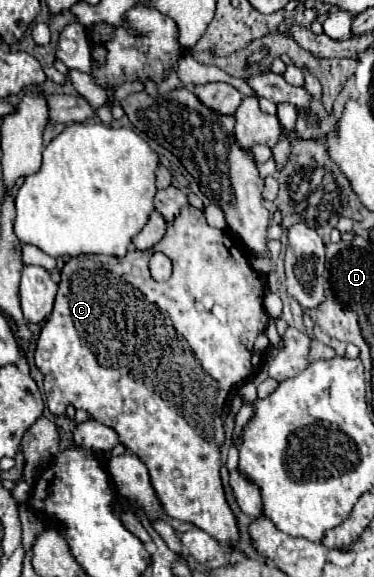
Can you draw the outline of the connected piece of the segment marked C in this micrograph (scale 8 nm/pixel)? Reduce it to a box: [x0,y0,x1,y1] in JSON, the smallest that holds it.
[35,205,269,547]

